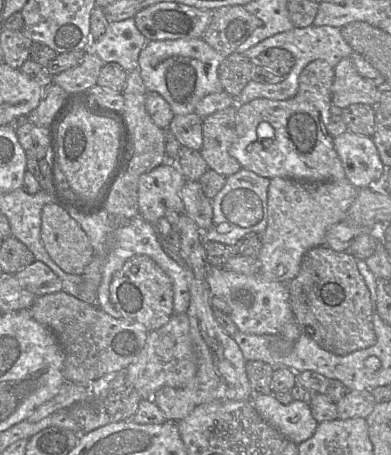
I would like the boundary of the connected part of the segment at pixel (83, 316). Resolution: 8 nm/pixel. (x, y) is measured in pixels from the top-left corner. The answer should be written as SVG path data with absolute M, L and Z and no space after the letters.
M62 291L38 296L29 312L58 339L64 351L65 382L90 383L105 374L125 370L139 355L149 332L142 324L113 318L98 306Z

